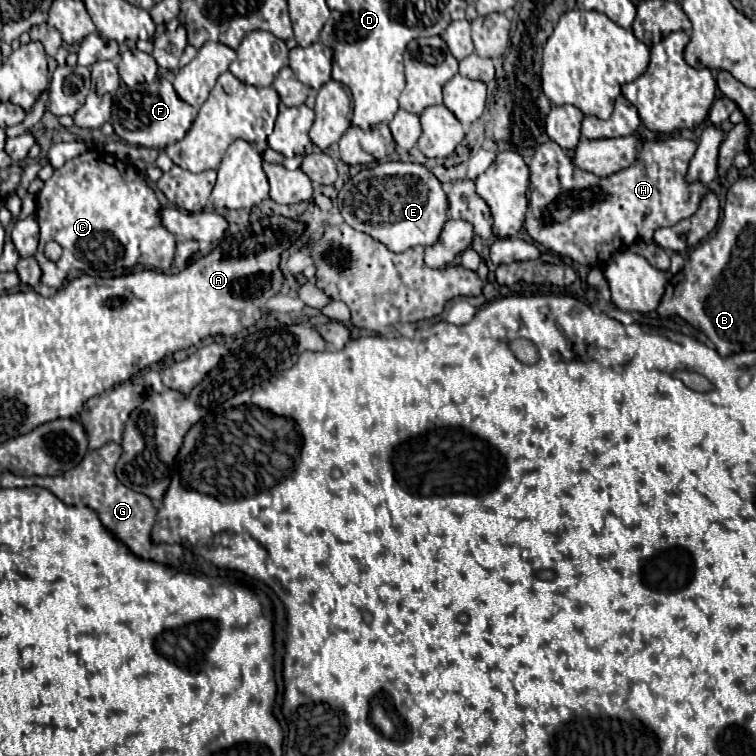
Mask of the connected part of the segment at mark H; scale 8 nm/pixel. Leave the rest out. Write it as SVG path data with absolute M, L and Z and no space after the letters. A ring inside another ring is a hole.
M682 137L646 141L642 145L642 153L640 153L642 159L636 165L622 169L620 173L614 173L612 177L592 177L592 173L584 173L582 169L576 169L576 165L572 165L572 159L560 149L560 145L556 145L554 141L546 141L536 149L536 153L528 165L530 167L530 189L528 189L528 211L526 211L524 227L536 243L544 245L554 255L568 257L576 263L590 265L590 267L604 265L604 261L608 261L608 257L612 253L630 247L638 239L650 241L652 233L658 227L674 225L676 221L696 213L696 209L698 209L704 193L708 193L708 189L700 181L696 181L692 185L688 185L684 181L688 161L692 159L694 151L696 151L696 143L690 139L682 139ZM536 187L556 187L556 201L554 201L552 191L544 191L544 189L536 189Z

